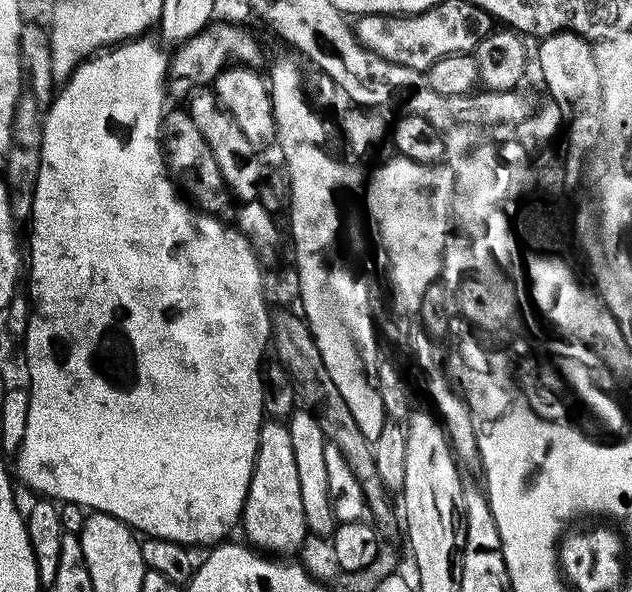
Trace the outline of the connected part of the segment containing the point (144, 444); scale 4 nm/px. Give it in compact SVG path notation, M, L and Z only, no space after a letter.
M143 34L143 35L141 35L141 36L139 36L139 37L137 37L137 38L135 38L135 39L133 39L133 40L127 40L127 41L125 41L125 42L123 42L123 43L121 43L121 44L119 44L119 45L117 45L117 46L111 46L111 47L109 47L109 48L107 48L107 49L105 49L105 50L102 50L102 51L99 51L99 52L98 52L98 53L97 53L97 54L95 54L95 55L93 55L93 56L91 56L91 57L90 57L90 59L88 59L88 60L83 60L83 61L82 61L82 63L81 63L81 64L79 64L79 65L78 65L78 69L77 69L77 70L76 70L76 71L74 71L74 72L71 72L71 74L70 74L70 77L68 77L68 79L67 79L67 80L66 80L66 81L64 81L64 83L63 83L63 84L62 84L62 85L61 85L61 87L59 87L59 88L58 88L58 89L57 89L57 92L56 92L56 95L55 95L55 96L54 96L54 98L53 98L53 100L52 100L52 101L51 101L51 103L50 103L50 105L49 105L49 107L48 107L48 109L47 109L47 110L46 110L46 111L45 111L45 122L44 122L44 126L43 126L43 144L42 144L42 157L41 157L41 158L40 158L40 168L39 168L39 170L38 170L38 178L37 178L37 180L36 180L36 186L35 186L35 187L34 187L34 198L33 198L33 210L32 210L32 212L31 212L31 216L30 216L30 218L29 218L29 221L28 221L28 227L30 227L30 292L29 292L29 291L28 291L28 300L29 300L29 303L30 303L30 304L31 304L31 305L32 305L32 307L31 307L31 309L30 309L30 319L29 319L29 320L27 320L27 321L26 321L26 330L25 330L25 333L24 333L24 339L26 339L26 372L27 372L27 374L28 374L28 375L30 375L30 384L29 384L29 383L28 383L28 391L29 391L29 393L30 393L30 401L29 401L29 402L28 402L28 426L24 426L24 438L23 438L23 439L22 439L22 444L21 444L21 445L20 445L20 446L19 446L19 448L18 448L18 450L17 450L17 453L16 453L16 459L18 459L18 476L19 476L19 478L20 478L20 479L22 479L22 480L23 480L23 482L24 482L24 483L26 483L26 484L27 484L27 486L28 486L28 487L30 487L30 488L31 488L31 490L32 490L32 491L34 491L34 492L38 492L38 493L34 493L34 494L37 494L37 495L38 495L38 496L39 496L39 497L42 497L42 498L49 498L49 499L51 499L51 500L53 500L53 501L55 501L55 502L61 502L61 503L76 503L76 504L78 504L78 505L79 505L79 507L81 507L81 508L83 508L83 509L85 509L85 510L89 510L89 511L90 511L90 512L103 512L103 513L104 513L104 514L108 514L108 515L109 515L109 516L114 516L114 517L116 517L116 518L117 518L117 519L118 519L118 520L119 520L119 521L120 521L120 522L124 522L124 523L125 523L125 524L126 524L126 526L127 526L127 528L129 528L129 529L131 529L131 530L133 530L133 531L134 531L134 532L135 532L135 533L138 533L138 534L141 534L141 535L142 535L142 536L143 536L143 537L148 537L148 536L155 536L155 537L156 537L156 538L164 538L164 539L165 539L165 540L167 540L167 541L168 541L168 542L178 542L178 543L180 543L180 544L184 544L184 545L187 545L187 546L195 546L195 545L194 545L194 544L206 544L206 545L205 545L205 546L213 546L213 545L215 545L215 544L217 544L217 543L219 543L219 542L222 542L222 541L225 541L225 540L226 540L226 539L227 539L227 537L229 537L229 536L226 536L226 535L228 535L228 534L229 534L229 532L230 532L230 527L232 527L232 526L233 526L233 524L234 524L234 527L235 527L235 525L237 525L237 524L238 524L238 523L239 523L239 521L241 521L241 519L242 519L242 507L243 507L243 506L244 506L244 502L245 502L245 501L246 501L246 495L247 495L247 494L248 494L248 486L249 486L249 485L250 485L250 478L251 478L251 476L252 476L252 470L253 470L253 469L254 469L254 463L255 463L255 462L256 462L256 454L257 454L257 453L258 453L258 431L260 431L260 429L262 429L262 425L263 425L263 423L264 423L264 413L263 413L263 410L262 410L262 370L263 370L263 367L264 367L264 359L263 359L263 360L262 360L262 355L264 355L264 354L265 354L265 352L266 352L266 355L267 355L267 352L268 352L268 341L269 341L269 340L270 340L270 321L271 321L271 319L272 319L272 312L271 312L271 309L269 309L269 310L268 310L268 309L266 309L266 292L265 292L265 290L264 290L264 289L262 289L262 267L264 267L264 264L263 264L263 261L262 261L262 260L261 260L261 259L260 259L260 257L259 257L259 251L258 251L258 250L257 250L257 248L255 248L255 247L254 247L254 244L253 244L253 242L252 242L252 241L251 241L251 240L250 240L250 239L249 239L249 237L247 237L247 236L246 236L246 235L245 235L245 233L243 233L243 232L242 232L242 231L239 231L239 230L238 230L238 228L237 228L237 227L234 227L234 226L231 226L231 225L230 225L230 224L229 224L229 226L230 226L230 228L229 228L229 226L228 226L228 225L226 225L226 224L221 224L221 222L220 222L220 221L218 221L218 220L221 220L221 219L219 219L219 217L218 217L218 216L217 216L217 215L214 215L214 214L211 214L211 213L209 213L209 212L204 212L204 211L201 211L201 210L199 210L199 209L198 209L198 208L197 208L197 207L195 207L195 205L194 205L194 204L193 204L193 203L191 203L191 201L190 201L190 200L189 200L189 199L187 199L187 197L186 197L186 196L185 196L185 195L183 195L183 193L182 193L182 192L181 192L181 191L180 191L180 188L179 188L179 185L178 185L178 184L177 184L177 183L176 183L176 181L175 181L175 179L174 179L174 177L173 177L173 175L172 175L172 173L171 173L171 171L170 171L170 169L169 169L169 167L168 167L168 165L167 165L167 162L166 162L166 153L165 153L165 151L164 151L164 117L165 117L165 115L166 115L166 113L167 113L167 111L168 111L168 105L166 105L166 80L167 80L167 81L168 81L168 76L167 76L167 72L168 72L168 69L169 69L169 67L170 67L170 56L169 56L169 55L168 55L168 52L165 52L165 50L164 50L164 49L162 49L162 48L161 48L161 46L160 46L160 45L158 45L158 44L157 44L157 42L156 42L156 41L154 41L154 40L149 40L149 39L150 39L150 38L151 38L151 37L150 37L150 36L149 36L149 35L146 35L146 34Z

